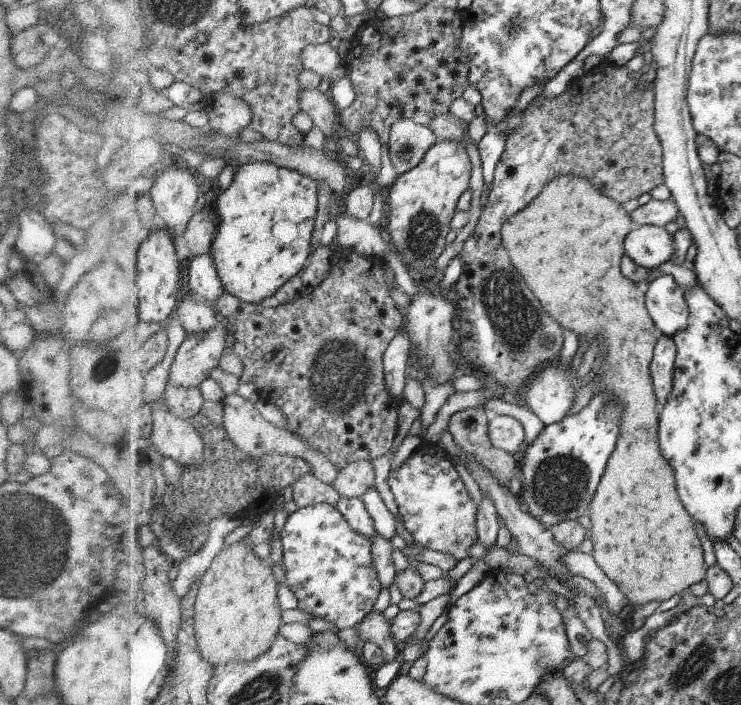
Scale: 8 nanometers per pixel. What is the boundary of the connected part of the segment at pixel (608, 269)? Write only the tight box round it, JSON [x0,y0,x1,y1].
[501,175,707,608]

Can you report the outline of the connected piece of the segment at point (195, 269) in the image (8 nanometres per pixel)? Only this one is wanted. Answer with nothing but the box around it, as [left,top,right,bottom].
[189,254,227,302]

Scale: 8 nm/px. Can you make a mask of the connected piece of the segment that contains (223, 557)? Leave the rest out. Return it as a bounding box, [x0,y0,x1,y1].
[197,541,284,667]

